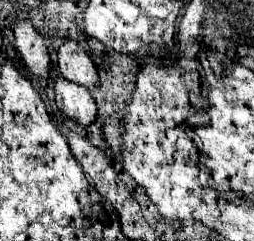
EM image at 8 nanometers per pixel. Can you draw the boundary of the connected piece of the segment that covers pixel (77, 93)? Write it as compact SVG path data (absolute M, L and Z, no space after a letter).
M56 79L54 91L56 105L62 115L80 125L90 125L96 121L96 103L88 89L82 89L82 85L76 85L66 79Z

